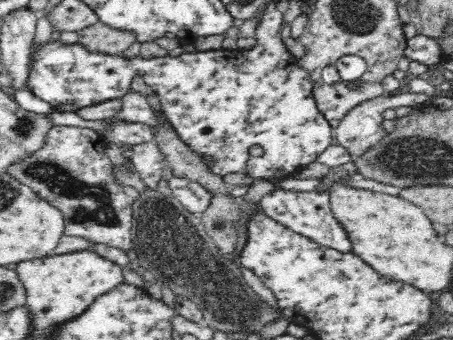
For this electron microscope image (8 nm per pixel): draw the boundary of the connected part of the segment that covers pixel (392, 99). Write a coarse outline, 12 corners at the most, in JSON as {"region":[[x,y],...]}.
{"region":[[385,94],[350,110],[333,144],[354,160],[388,137],[387,108],[413,107],[427,95]]}

